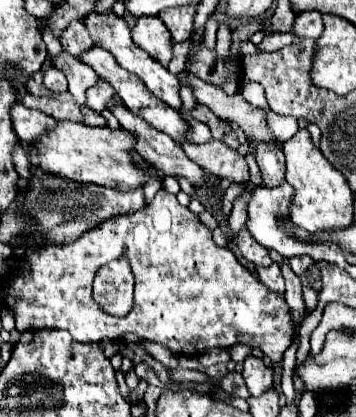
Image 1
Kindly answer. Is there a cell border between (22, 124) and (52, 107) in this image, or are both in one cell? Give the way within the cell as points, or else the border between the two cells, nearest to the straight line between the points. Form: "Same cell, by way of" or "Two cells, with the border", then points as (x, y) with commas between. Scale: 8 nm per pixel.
Two cells, with the border (20, 102), (23, 106), (41, 111), (56, 121)

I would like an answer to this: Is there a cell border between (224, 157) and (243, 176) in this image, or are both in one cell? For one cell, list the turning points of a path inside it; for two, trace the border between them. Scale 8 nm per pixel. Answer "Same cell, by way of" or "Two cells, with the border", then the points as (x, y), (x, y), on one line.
Same cell, by way of (233, 171)

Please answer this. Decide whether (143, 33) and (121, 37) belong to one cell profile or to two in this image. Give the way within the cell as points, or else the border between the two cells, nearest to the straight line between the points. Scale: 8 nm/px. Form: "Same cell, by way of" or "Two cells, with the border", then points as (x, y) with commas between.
Two cells, with the border (130, 30), (133, 42), (139, 48), (145, 50), (146, 53), (149, 53), (149, 56), (154, 58), (159, 64), (167, 67)

